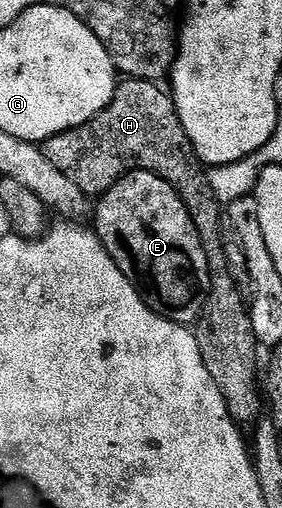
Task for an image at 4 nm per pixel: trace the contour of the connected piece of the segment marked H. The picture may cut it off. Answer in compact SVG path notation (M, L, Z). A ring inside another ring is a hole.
M128 77L116 85L113 100L93 120L48 138L41 149L49 164L65 172L66 178L73 180L73 184L77 184L77 188L88 196L102 196L117 179L133 170L149 170L175 189L201 236L211 269L207 299L193 326L195 339L201 348L201 360L205 360L205 368L209 368L213 384L221 388L221 396L231 419L237 424L254 423L260 417L261 366L259 370L255 363L257 343L251 311L244 291L243 294L239 291L226 260L219 258L223 254L225 214L221 203L213 196L207 170L200 162L189 136L185 136L185 128L177 116L175 99L158 82Z

